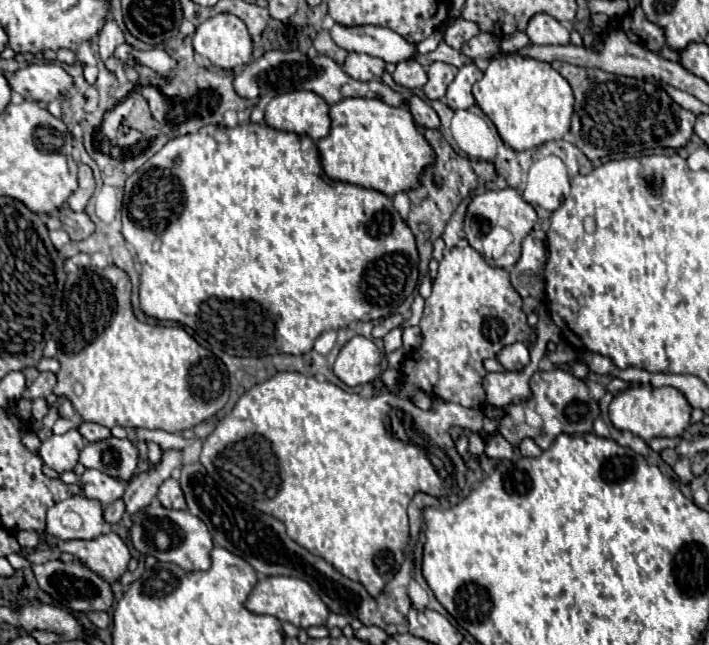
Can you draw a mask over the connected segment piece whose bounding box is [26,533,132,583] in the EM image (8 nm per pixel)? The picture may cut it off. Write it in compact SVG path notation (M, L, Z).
M106 533L90 541L58 541L56 547L28 553L26 559L34 564L42 564L59 559L63 552L72 553L110 583L118 581L128 571L128 563L132 559L130 549L116 533Z

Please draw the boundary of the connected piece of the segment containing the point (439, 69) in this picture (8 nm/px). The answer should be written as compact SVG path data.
M432 63L428 67L428 83L424 85L424 95L434 101L434 99L444 99L448 85L454 81L454 71L446 63Z

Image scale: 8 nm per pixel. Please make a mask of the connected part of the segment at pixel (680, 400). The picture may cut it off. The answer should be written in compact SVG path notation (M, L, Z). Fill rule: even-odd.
M634 385L626 391L614 395L610 403L610 421L620 431L630 431L644 441L654 437L682 437L692 407L684 399L684 395L674 387L650 387L650 385Z

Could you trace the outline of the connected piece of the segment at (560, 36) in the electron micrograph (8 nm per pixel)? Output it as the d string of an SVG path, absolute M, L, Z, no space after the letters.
M538 13L526 27L526 35L534 45L568 45L570 31L562 27L554 17Z

